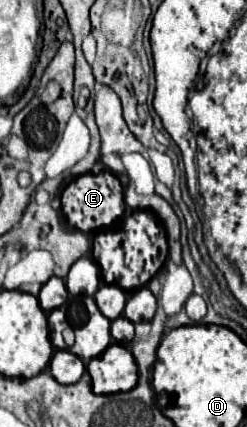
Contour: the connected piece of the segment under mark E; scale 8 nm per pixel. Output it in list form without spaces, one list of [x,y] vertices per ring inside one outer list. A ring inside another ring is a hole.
[[[100,171],[100,173],[84,173],[76,177],[62,193],[62,211],[70,225],[78,227],[78,231],[98,231],[108,225],[112,225],[126,209],[124,205],[124,193],[118,177],[112,171]]]

